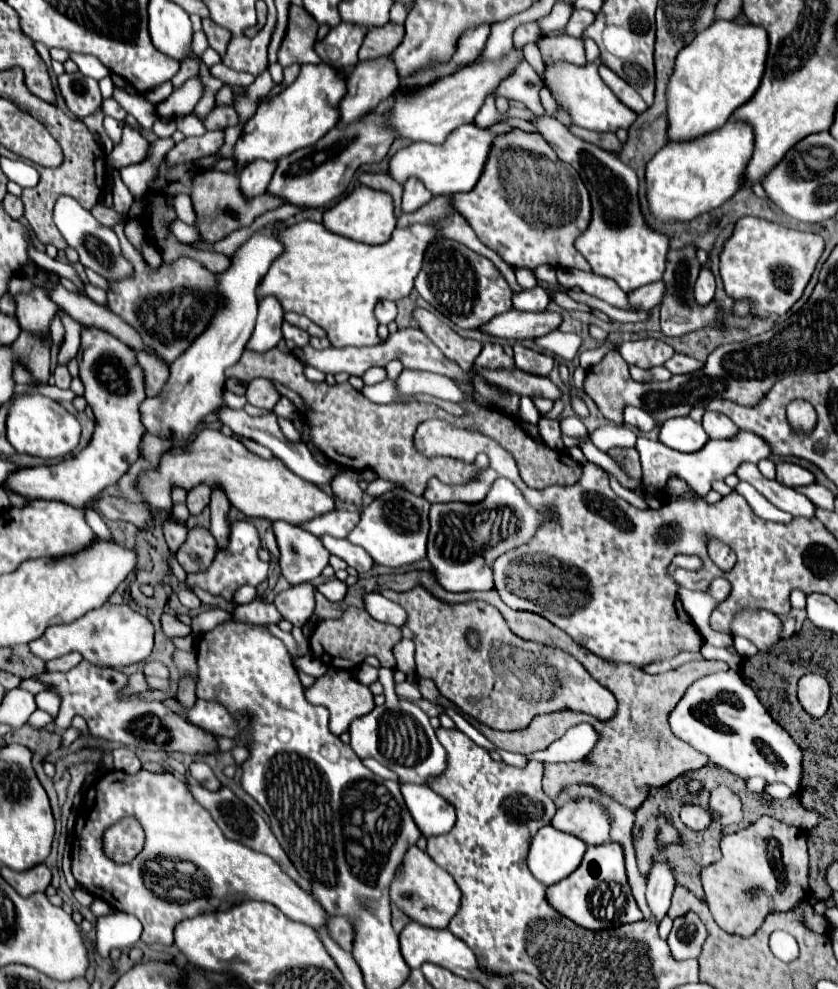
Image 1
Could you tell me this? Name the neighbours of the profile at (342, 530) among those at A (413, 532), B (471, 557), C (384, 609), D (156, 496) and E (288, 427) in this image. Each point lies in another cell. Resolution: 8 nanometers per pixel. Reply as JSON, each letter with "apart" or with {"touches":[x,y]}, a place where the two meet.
{"A":{"touches":[353,527]},"B":"apart","C":"apart","D":{"touches":[317,517]},"E":"apart"}

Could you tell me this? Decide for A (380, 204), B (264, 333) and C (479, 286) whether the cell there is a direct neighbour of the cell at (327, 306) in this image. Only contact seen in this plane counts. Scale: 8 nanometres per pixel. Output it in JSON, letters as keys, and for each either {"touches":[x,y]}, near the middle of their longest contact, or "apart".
{"A":{"touches":[357,241]},"B":{"touches":[276,299]},"C":{"touches":[421,262]}}

